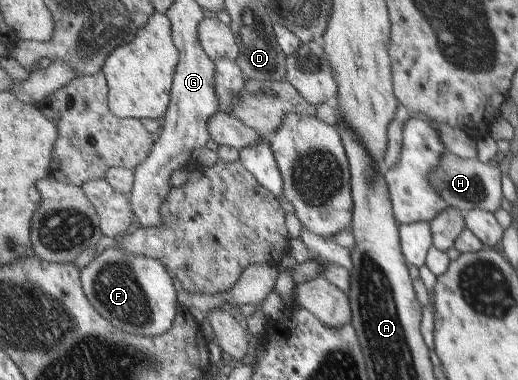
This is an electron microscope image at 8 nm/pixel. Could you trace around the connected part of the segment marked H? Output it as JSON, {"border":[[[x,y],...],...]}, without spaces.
{"border":[[[447,149],[441,152],[435,168],[429,168],[427,183],[438,193],[438,196],[447,204],[461,212],[470,209],[484,209],[493,213],[500,208],[500,171],[478,159],[461,159]]]}

